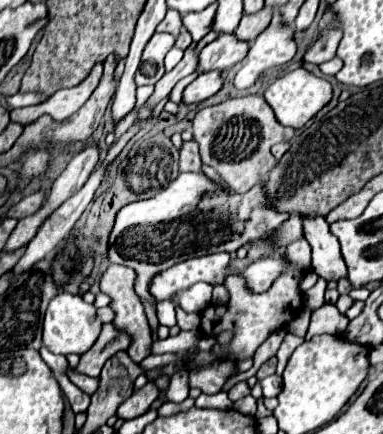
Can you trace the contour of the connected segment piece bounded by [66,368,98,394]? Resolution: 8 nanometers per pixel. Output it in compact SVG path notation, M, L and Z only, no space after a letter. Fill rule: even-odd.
M70 368L66 370L66 374L68 374L70 382L72 382L72 384L76 384L76 386L78 386L82 392L86 392L86 394L92 394L92 392L96 390L96 380L98 380L98 378L88 378L88 376L84 376L84 374L72 372Z

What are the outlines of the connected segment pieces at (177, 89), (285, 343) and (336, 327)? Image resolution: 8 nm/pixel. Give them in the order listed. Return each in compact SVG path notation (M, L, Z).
M194 72L192 76L186 76L184 80L180 80L180 82L174 86L174 90L172 90L172 94L170 94L170 100L172 100L174 104L180 104L180 102L182 102L182 92L184 92L184 88L186 88L196 76L198 76L198 74Z
M286 334L286 336L284 336L284 340L282 340L282 344L280 344L278 352L276 352L276 358L278 358L278 370L276 370L276 374L278 374L278 376L282 376L288 358L292 356L292 352L304 341L304 338L298 338L298 336L294 336L294 334Z
M324 304L312 312L306 340L310 340L316 334L340 336L346 330L346 326L348 326L348 318L344 314L340 314L332 304Z

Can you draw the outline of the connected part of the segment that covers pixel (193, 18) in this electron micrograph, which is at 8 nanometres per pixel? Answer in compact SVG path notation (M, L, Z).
M216 4L208 6L208 8L202 10L202 12L190 12L190 14L186 14L186 16L182 18L184 28L192 34L194 46L212 30L214 16L216 16Z

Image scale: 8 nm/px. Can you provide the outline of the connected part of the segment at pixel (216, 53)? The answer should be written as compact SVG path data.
M220 34L200 52L200 70L228 70L240 62L250 44L238 40L234 34Z

